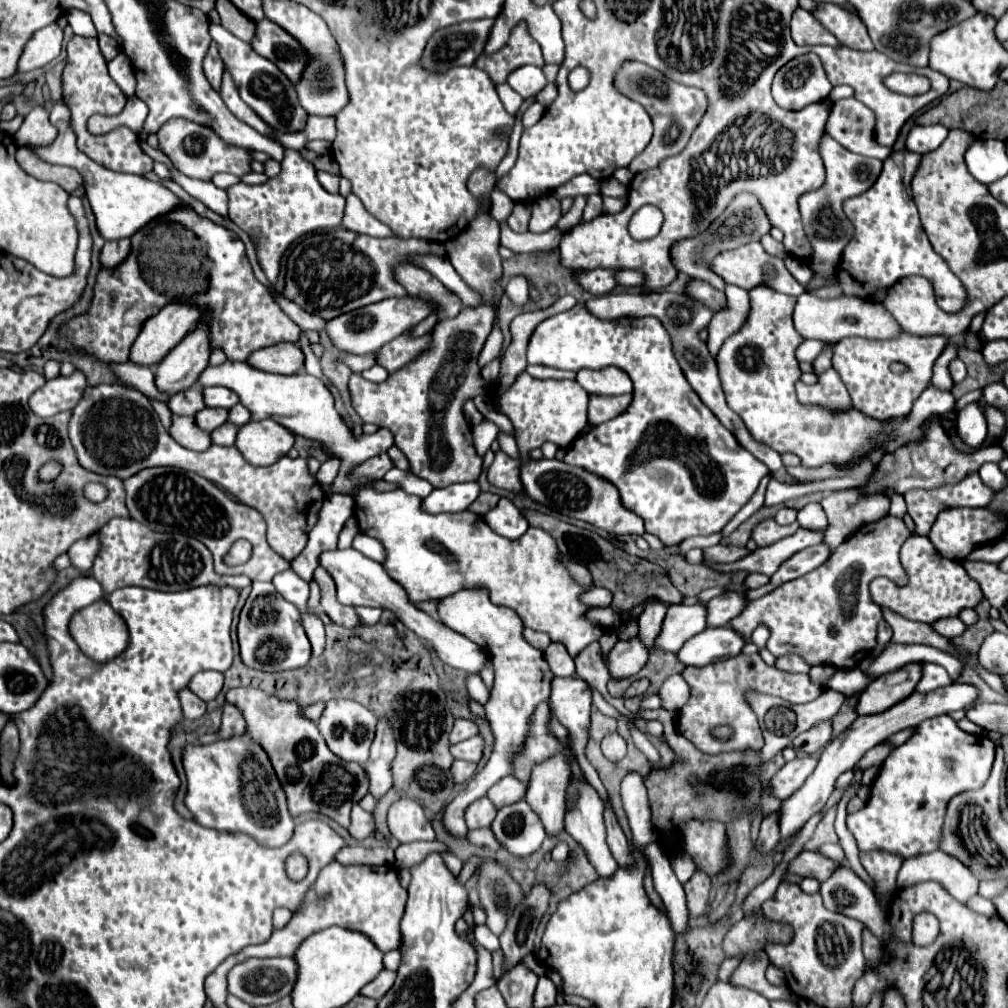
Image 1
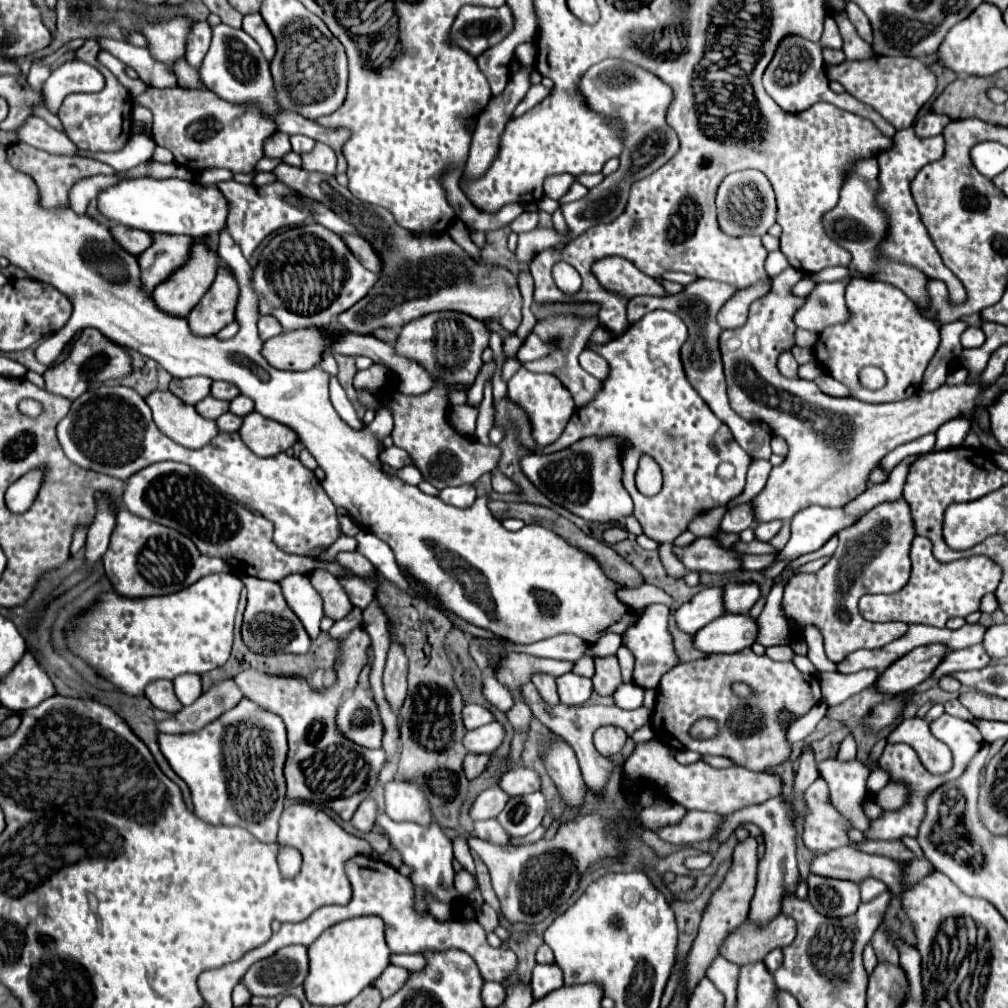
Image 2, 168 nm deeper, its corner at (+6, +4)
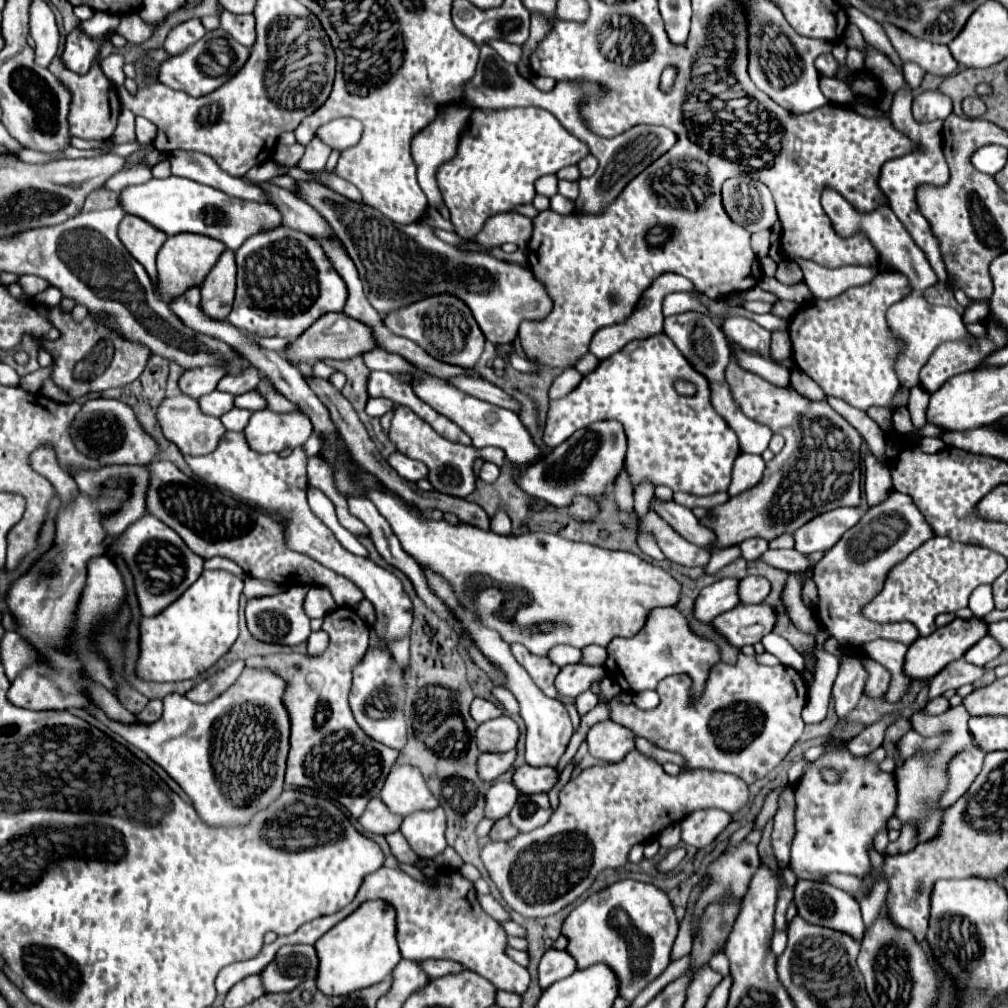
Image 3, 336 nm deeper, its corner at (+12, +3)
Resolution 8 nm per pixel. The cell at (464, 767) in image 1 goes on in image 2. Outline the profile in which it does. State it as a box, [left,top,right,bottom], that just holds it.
[464,755,490,779]

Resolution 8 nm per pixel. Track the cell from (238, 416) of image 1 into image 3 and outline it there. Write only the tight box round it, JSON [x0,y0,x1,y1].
[234,392,266,412]

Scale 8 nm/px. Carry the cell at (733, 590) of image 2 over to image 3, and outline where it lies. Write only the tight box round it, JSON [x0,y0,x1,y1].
[738,576,770,604]

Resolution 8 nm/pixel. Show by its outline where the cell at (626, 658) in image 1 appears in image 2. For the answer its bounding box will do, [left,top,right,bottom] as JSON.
[592,657,622,695]

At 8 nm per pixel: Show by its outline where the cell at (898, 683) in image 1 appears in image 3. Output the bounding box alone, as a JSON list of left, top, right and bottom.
[904,618,988,680]

